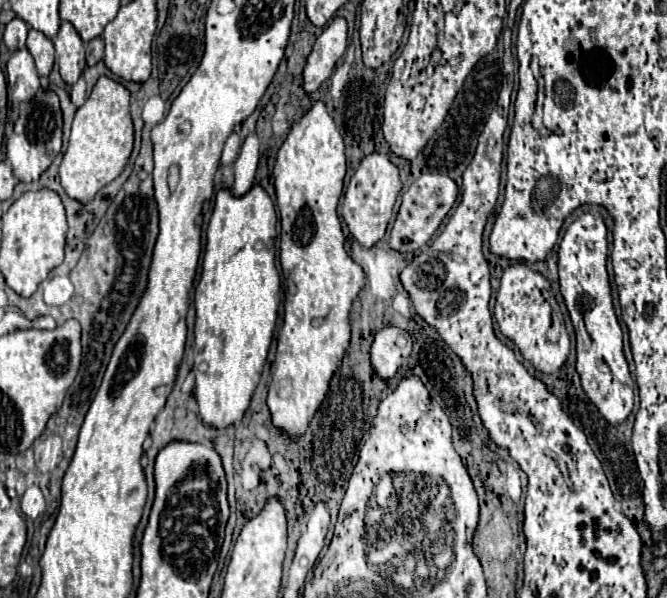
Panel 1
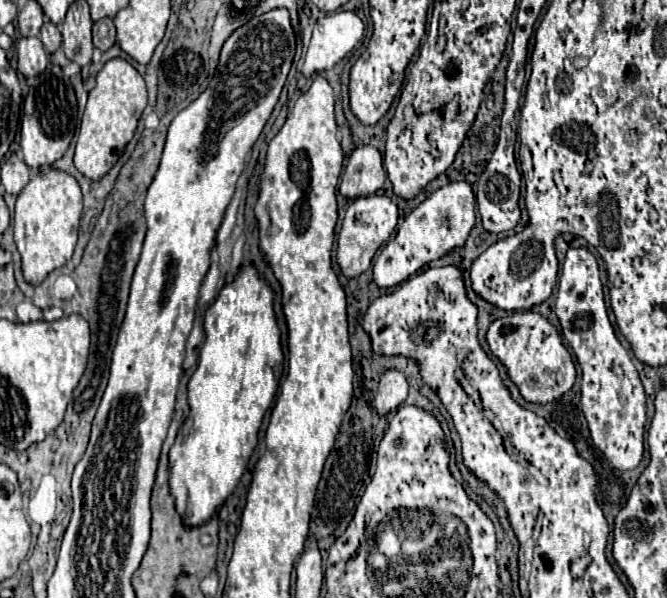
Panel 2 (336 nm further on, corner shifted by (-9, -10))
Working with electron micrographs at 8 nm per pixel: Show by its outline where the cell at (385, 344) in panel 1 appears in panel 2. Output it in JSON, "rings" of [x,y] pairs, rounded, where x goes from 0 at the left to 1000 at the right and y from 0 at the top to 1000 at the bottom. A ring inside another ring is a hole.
{"rings":[[[577,619],[571,625],[565,659],[559,666],[562,686],[571,696],[589,689],[592,682],[598,682],[607,672],[610,652],[613,652],[613,642],[610,642],[610,632],[601,619]]]}

